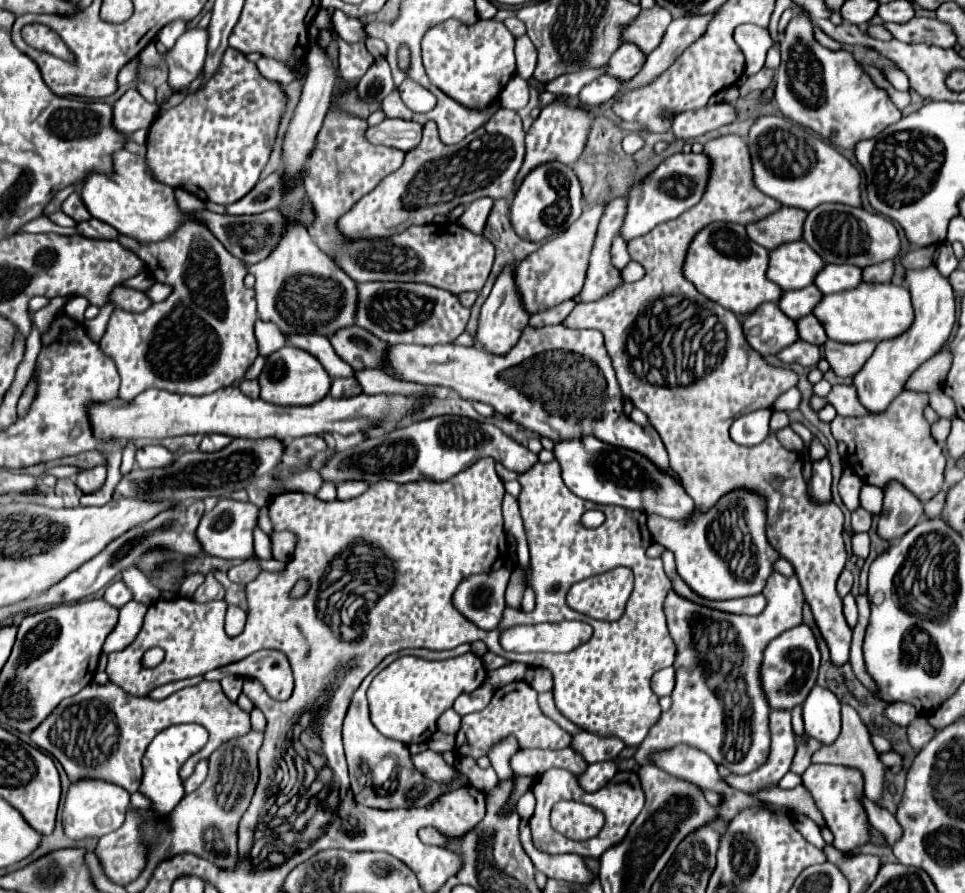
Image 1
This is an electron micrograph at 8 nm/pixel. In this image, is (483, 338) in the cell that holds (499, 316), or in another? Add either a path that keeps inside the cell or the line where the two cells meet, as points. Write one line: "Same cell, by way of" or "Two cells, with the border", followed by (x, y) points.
Same cell, by way of (496, 330)

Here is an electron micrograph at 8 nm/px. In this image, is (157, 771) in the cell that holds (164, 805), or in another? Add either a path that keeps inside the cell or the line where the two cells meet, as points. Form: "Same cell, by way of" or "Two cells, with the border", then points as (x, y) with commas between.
Same cell, by way of (167, 784)

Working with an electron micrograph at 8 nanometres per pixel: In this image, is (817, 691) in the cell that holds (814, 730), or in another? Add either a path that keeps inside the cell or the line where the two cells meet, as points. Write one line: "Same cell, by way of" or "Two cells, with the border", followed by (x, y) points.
Same cell, by way of (818, 711)

